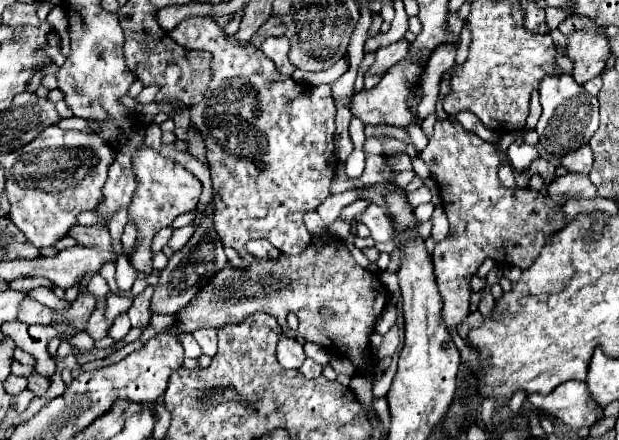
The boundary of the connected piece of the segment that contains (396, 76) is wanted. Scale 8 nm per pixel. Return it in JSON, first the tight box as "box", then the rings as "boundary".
{"box":[349,59,419,127],"boundary":[[[407,59],[403,63],[397,63],[393,69],[387,71],[387,75],[381,79],[381,83],[373,89],[363,89],[359,93],[355,93],[349,101],[349,109],[353,117],[359,117],[365,125],[379,125],[379,123],[387,123],[387,125],[395,125],[395,127],[407,127],[415,121],[413,113],[407,111],[407,95],[411,93],[411,83],[415,83],[415,75],[417,75],[419,67],[415,67],[415,63],[407,63]]]}

